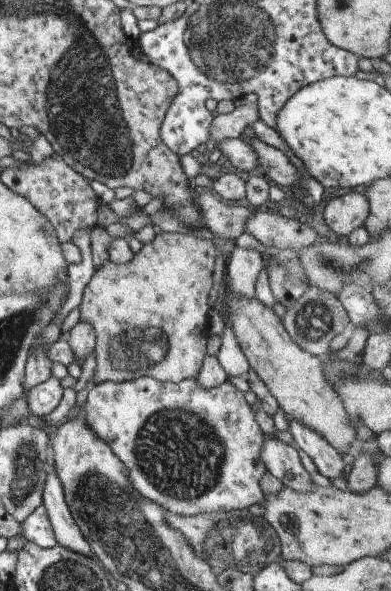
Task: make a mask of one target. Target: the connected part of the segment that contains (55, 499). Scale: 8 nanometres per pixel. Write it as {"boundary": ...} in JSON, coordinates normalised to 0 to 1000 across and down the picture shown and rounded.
{"boundary":[[[136,787],[118,805],[105,853],[115,860],[143,919],[169,931],[228,944],[235,939],[233,927],[182,875],[164,846],[159,821],[138,802]]]}

